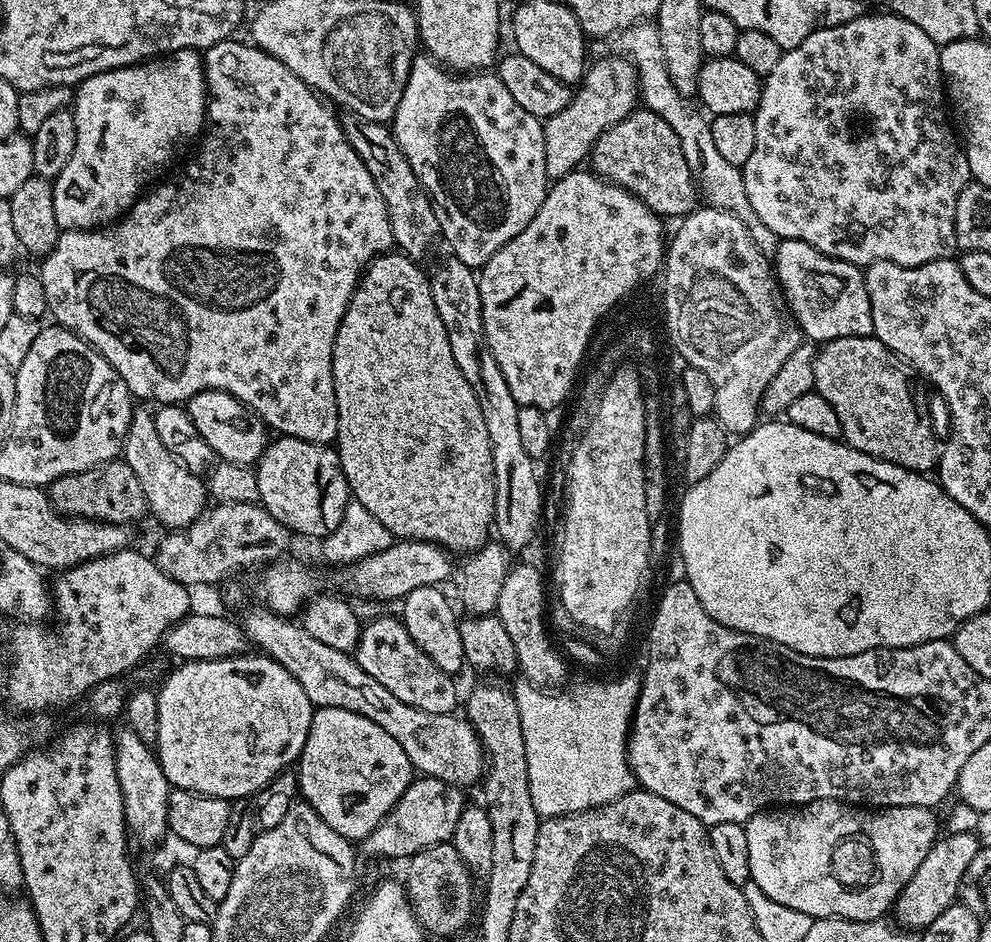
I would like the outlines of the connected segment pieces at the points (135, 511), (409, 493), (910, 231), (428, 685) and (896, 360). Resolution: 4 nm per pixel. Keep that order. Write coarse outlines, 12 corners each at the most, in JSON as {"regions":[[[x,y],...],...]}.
{"regions":[[[124,461],[47,485],[61,516],[132,526],[148,503],[124,482]],[[373,258],[334,444],[393,537],[490,540],[494,458],[429,277]],[[865,14],[781,51],[754,214],[857,266],[957,255],[940,48]],[[403,619],[360,629],[354,659],[394,698],[452,714],[456,684]],[[875,336],[827,341],[814,391],[852,448],[911,472],[941,445],[909,365]]]}

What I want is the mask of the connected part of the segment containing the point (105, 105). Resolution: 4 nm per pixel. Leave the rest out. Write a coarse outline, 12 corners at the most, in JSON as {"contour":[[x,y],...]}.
{"contour":[[194,48],[81,80],[61,230],[120,219],[206,124]]}

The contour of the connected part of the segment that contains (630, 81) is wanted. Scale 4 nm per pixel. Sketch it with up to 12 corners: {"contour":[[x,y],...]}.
{"contour":[[627,57],[591,63],[568,106],[543,121],[551,179],[635,111]]}

